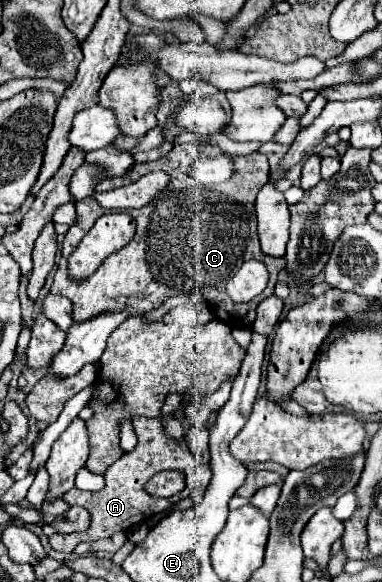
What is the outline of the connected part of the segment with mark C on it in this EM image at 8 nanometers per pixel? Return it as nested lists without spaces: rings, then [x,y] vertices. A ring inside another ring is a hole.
[[[190,144],[188,150],[184,146],[174,146],[164,158],[156,160],[156,162],[146,162],[146,164],[134,164],[122,178],[108,178],[108,180],[102,180],[100,186],[96,188],[96,192],[104,192],[104,190],[112,190],[116,188],[116,182],[118,180],[138,180],[140,176],[148,174],[148,172],[154,172],[154,170],[162,170],[170,176],[170,184],[164,188],[164,192],[160,192],[156,196],[156,200],[152,200],[150,204],[142,206],[140,210],[128,210],[128,214],[136,220],[136,236],[130,240],[128,246],[124,246],[122,250],[114,252],[110,258],[106,258],[106,262],[98,268],[96,274],[92,274],[86,282],[82,284],[72,284],[70,280],[66,280],[64,276],[68,276],[66,268],[68,268],[68,256],[74,252],[76,244],[88,234],[88,228],[94,226],[94,222],[108,210],[104,210],[94,196],[88,196],[80,202],[76,202],[76,210],[78,210],[78,220],[76,224],[68,230],[64,242],[62,242],[62,258],[58,262],[58,268],[56,268],[56,274],[54,274],[54,282],[50,286],[50,292],[52,294],[64,294],[70,302],[72,302],[72,318],[74,322],[86,322],[90,318],[94,318],[96,314],[104,314],[104,312],[120,312],[124,310],[128,316],[142,316],[142,314],[148,314],[150,310],[158,308],[166,298],[170,296],[178,296],[178,294],[192,294],[192,292],[202,292],[208,300],[208,304],[212,306],[214,314],[226,322],[230,328],[250,328],[254,324],[254,318],[256,318],[256,306],[274,294],[274,286],[276,286],[276,278],[278,278],[278,272],[286,266],[286,260],[284,258],[268,258],[262,254],[260,250],[260,242],[258,242],[258,232],[256,232],[256,216],[254,216],[254,200],[256,200],[256,194],[258,190],[268,182],[268,176],[270,176],[270,164],[268,164],[268,158],[260,152],[254,152],[254,154],[248,154],[248,156],[232,156],[234,164],[236,164],[236,172],[230,180],[218,184],[218,186],[202,186],[198,182],[194,182],[194,178],[190,178],[188,170],[190,170],[190,164],[196,156],[200,156],[204,150],[200,144]],[[246,260],[260,260],[266,264],[268,272],[270,272],[270,280],[268,280],[268,286],[266,290],[254,298],[252,302],[248,304],[234,304],[230,300],[230,296],[226,294],[226,280],[240,268],[242,262]]]

